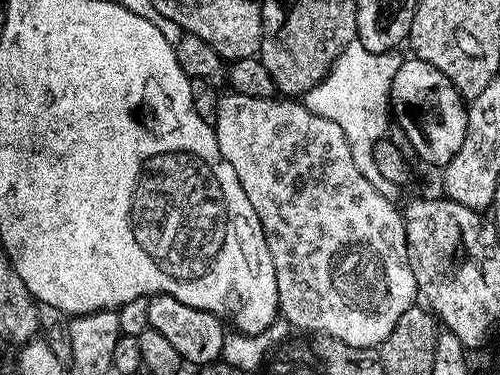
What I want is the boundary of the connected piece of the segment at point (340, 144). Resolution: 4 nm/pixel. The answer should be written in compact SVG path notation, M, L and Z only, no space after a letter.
M233 92L229 96L222 95L217 101L217 121L215 131L219 150L227 162L239 174L239 186L243 186L243 194L251 198L251 206L255 206L255 214L259 214L259 222L265 231L267 238L267 250L271 250L271 262L275 262L275 282L279 286L279 312L283 320L294 329L302 328L305 332L330 336L347 346L356 348L376 349L395 330L399 318L407 309L414 307L419 293L415 280L415 274L411 270L411 262L408 261L408 242L405 233L405 220L402 209L394 201L383 198L359 169L351 158L351 146L347 146L347 138L335 122L327 122L327 118L319 118L304 103L293 98L274 98L264 100L263 98L247 98L243 94Z

